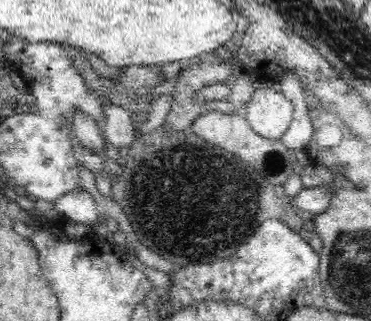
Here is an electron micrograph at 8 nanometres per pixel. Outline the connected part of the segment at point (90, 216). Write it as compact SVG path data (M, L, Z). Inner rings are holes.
M76 185L75 190L71 190L69 194L63 194L54 203L58 216L62 216L67 221L91 225L99 218L97 201L79 185Z

